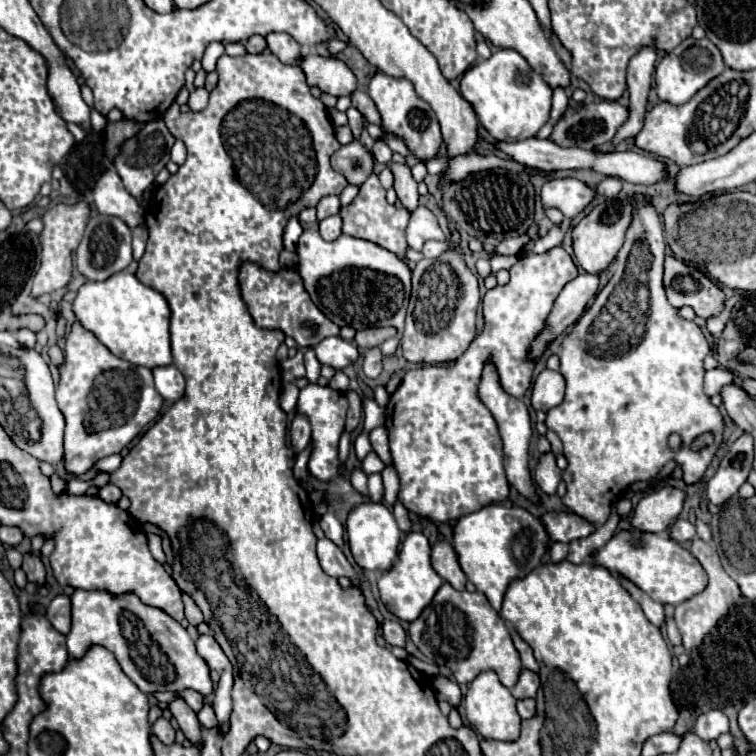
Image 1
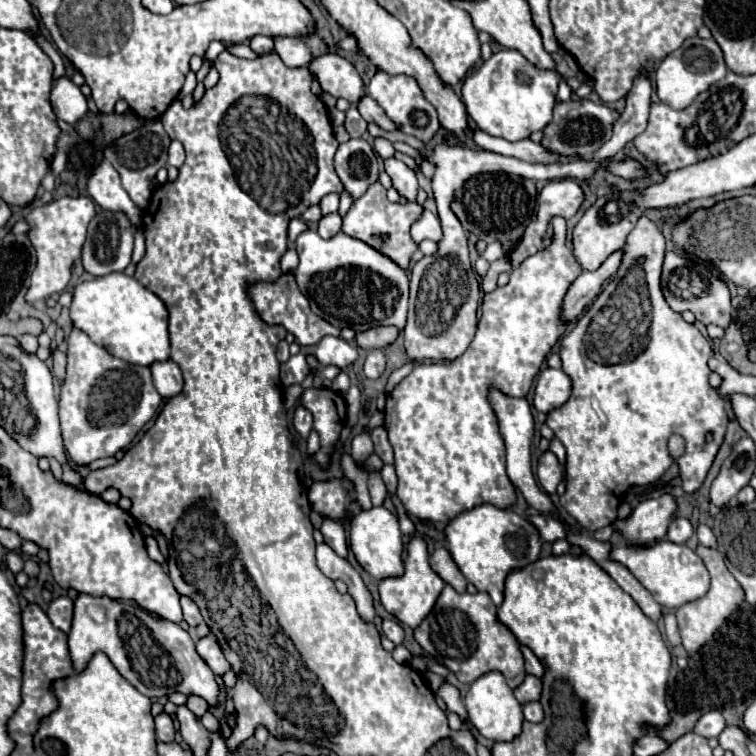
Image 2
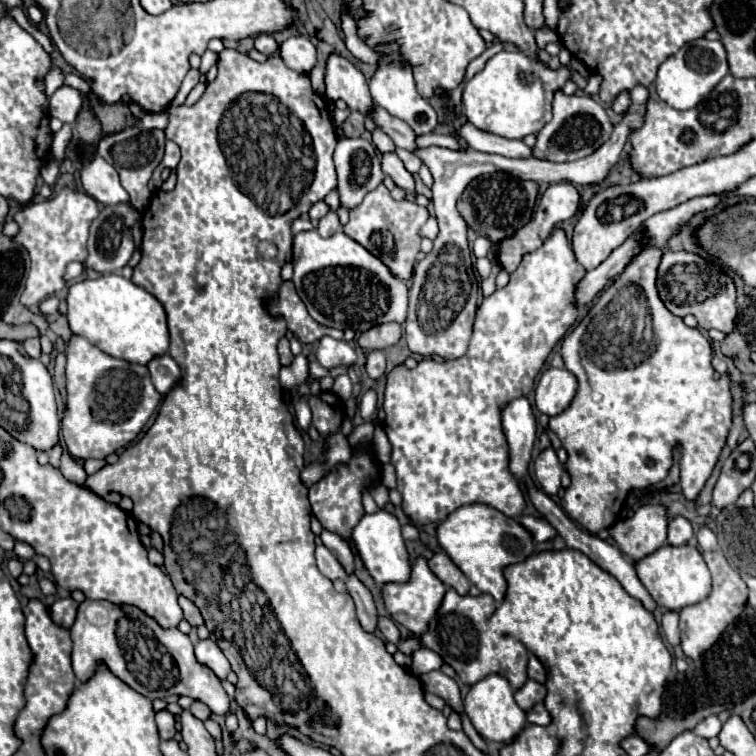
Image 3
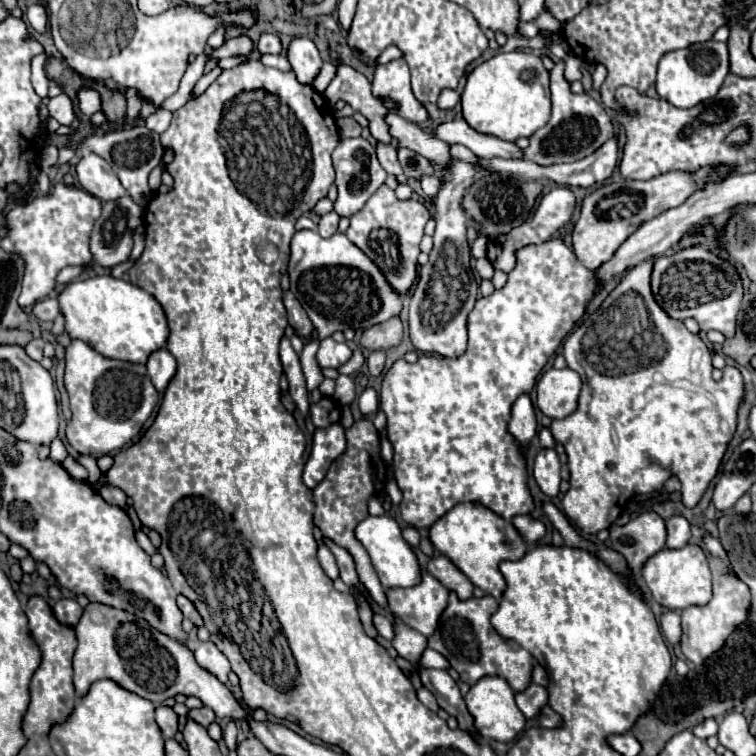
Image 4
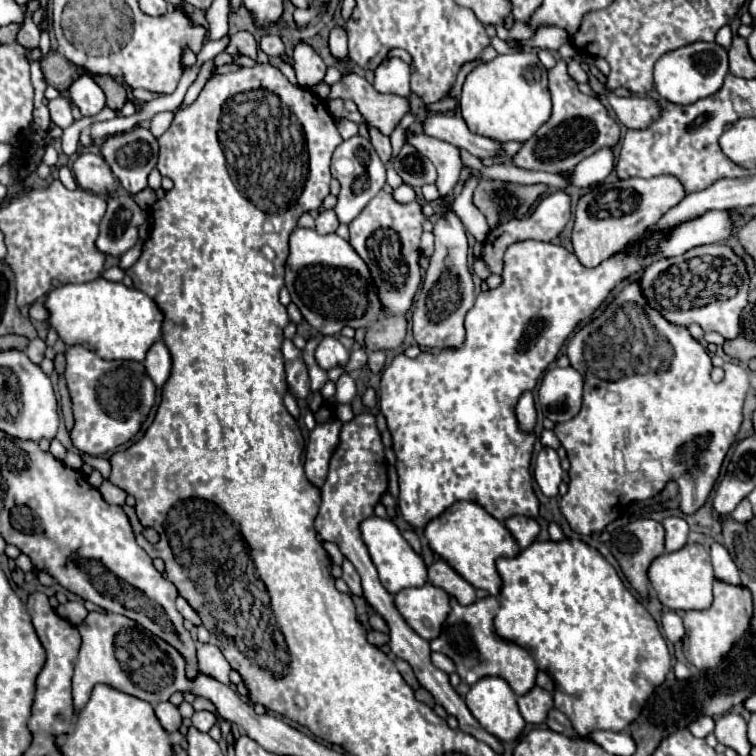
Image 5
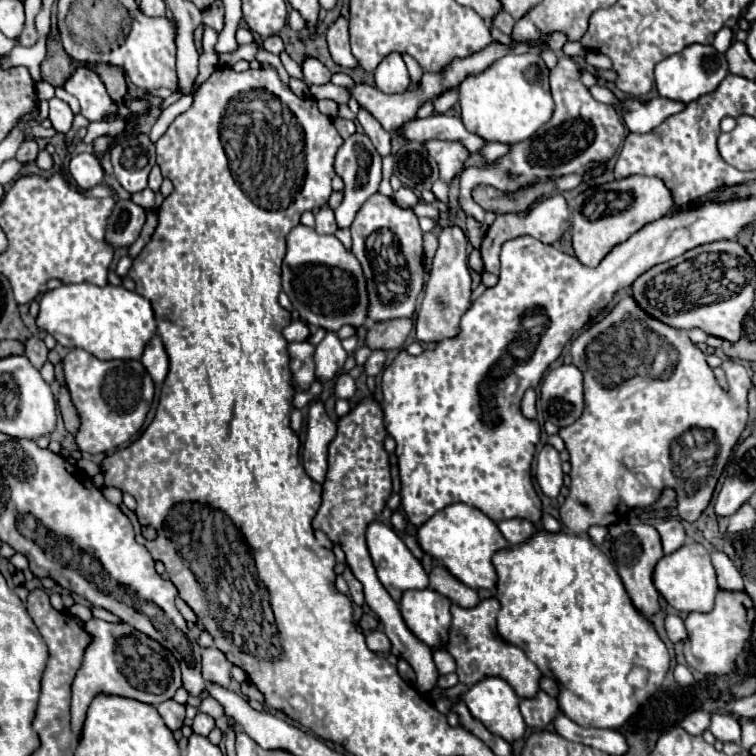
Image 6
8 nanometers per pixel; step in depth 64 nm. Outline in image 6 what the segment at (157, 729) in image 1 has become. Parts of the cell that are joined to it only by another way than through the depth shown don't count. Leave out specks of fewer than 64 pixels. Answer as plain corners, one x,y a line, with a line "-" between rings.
166,700
166,702
162,702
162,704
158,706
158,712
160,712
160,716
164,718
164,722
166,722
166,726
168,726
170,730
182,728
184,712
186,712
186,706
184,706
184,704
178,704
178,702
174,702
174,700

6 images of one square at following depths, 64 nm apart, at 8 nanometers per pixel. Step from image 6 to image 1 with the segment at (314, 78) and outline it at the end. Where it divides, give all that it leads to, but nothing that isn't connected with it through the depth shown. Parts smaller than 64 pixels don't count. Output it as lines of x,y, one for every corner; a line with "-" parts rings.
280,32
280,34
268,34
266,40
268,40
270,52
276,54
280,58
280,62
298,64
298,60
302,60
300,44
292,36
286,36
284,32

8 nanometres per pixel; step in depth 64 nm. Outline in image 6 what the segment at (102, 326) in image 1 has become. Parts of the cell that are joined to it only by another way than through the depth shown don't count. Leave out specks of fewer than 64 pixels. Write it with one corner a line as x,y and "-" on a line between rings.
88,282
62,284
56,290
44,292
36,324
40,330
52,334
58,344
66,348
84,348
100,360
136,360
156,332
154,312
146,298
122,286
108,284
100,288

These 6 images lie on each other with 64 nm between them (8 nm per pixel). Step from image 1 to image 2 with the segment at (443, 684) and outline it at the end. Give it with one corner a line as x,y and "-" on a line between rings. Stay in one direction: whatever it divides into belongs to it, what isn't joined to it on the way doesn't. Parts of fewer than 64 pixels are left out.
444,684
438,692
436,692
444,702
446,702
446,708
448,708
448,712
456,712
460,718
462,718
462,722
464,722
464,726
468,726
468,716
466,716
466,708
464,708
464,704
462,704
462,700
460,700
460,694
458,694
458,688
456,686
452,686
452,684

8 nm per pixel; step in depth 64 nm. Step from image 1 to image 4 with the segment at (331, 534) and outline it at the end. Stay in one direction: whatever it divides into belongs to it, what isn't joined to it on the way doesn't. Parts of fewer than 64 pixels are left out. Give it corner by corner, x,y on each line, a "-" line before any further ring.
324,540
326,546
332,550
332,554
336,556
336,562
338,562
338,568
340,568
340,578
350,586
350,588
360,588
360,582
358,582
358,574
356,574
356,566
354,566
354,560
352,556
336,546
332,540

